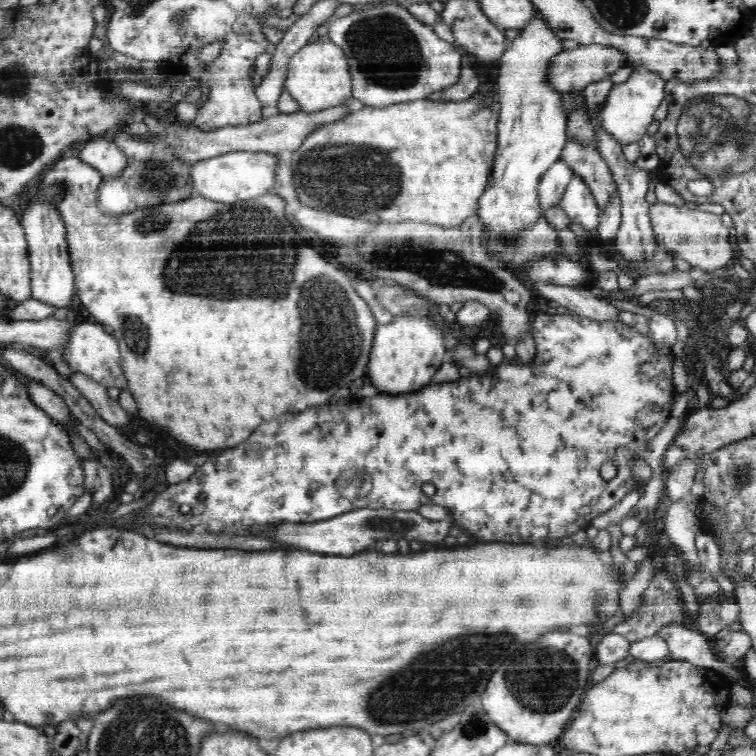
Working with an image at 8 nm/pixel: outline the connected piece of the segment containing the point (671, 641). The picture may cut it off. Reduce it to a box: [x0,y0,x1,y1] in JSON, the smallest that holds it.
[657,623,743,682]

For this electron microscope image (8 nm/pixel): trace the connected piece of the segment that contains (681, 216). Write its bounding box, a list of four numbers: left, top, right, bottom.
[649,202,738,271]

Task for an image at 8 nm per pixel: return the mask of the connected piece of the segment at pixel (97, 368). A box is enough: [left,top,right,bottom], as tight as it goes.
[62,322,127,388]

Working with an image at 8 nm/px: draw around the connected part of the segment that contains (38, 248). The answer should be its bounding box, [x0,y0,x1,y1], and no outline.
[22,197,75,309]

